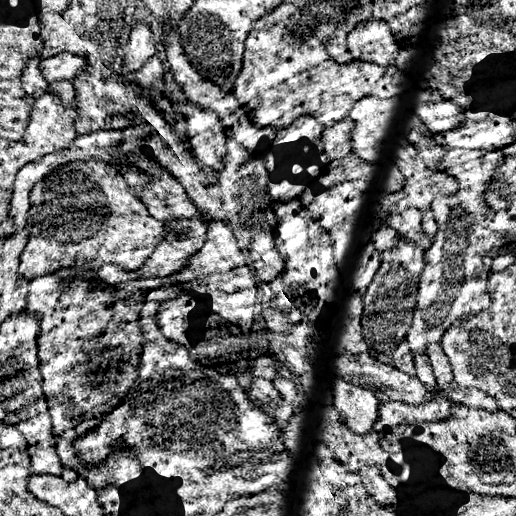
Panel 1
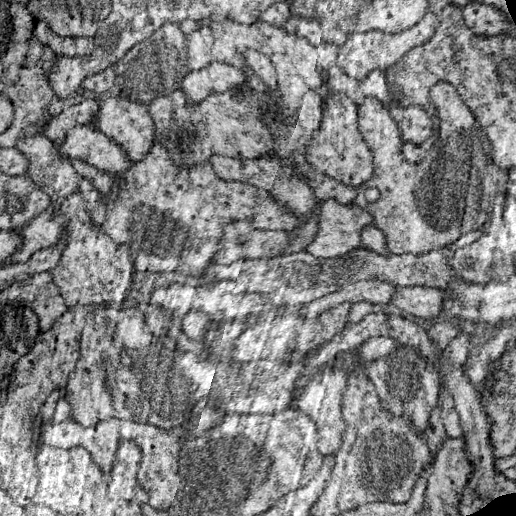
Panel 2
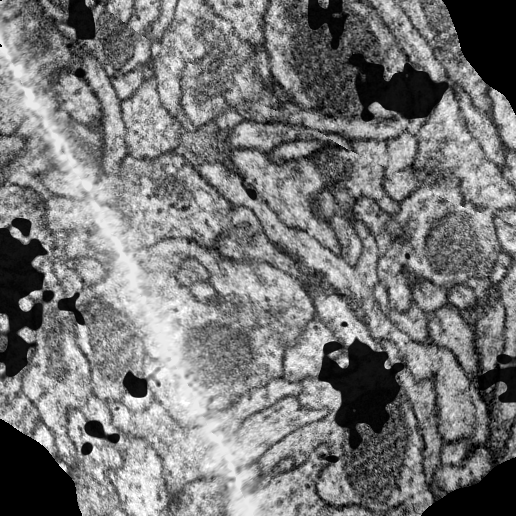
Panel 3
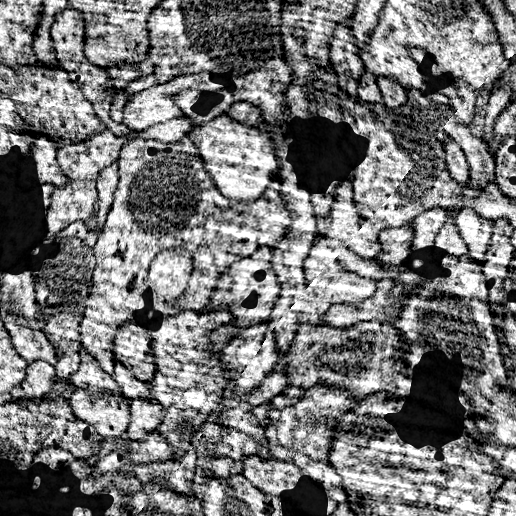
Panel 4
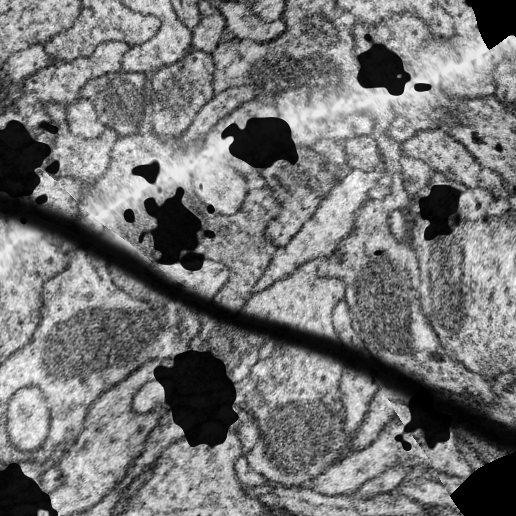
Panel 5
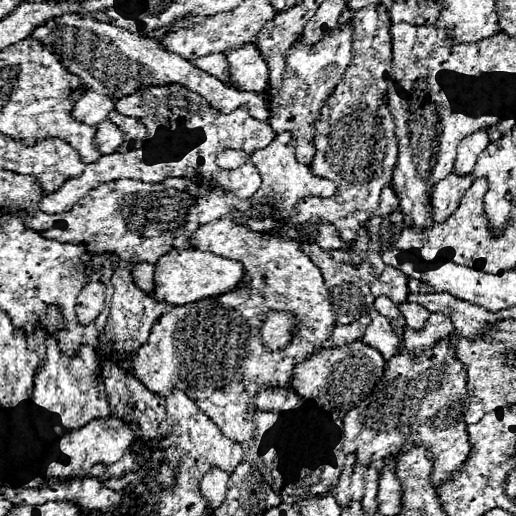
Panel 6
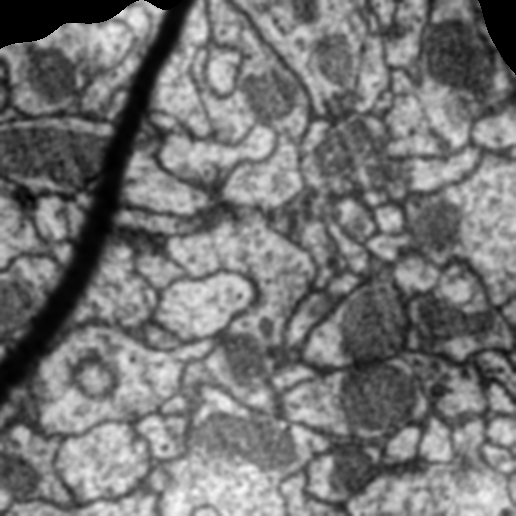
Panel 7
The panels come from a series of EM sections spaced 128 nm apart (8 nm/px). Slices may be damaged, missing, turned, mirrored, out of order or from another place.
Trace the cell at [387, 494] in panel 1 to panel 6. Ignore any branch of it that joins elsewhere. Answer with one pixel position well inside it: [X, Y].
[379, 333]

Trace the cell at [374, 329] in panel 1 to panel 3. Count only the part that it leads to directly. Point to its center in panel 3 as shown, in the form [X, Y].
[111, 350]

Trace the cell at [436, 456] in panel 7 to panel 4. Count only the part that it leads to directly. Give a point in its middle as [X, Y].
[24, 323]

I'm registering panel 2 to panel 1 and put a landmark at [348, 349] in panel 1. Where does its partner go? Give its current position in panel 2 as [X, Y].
[122, 130]

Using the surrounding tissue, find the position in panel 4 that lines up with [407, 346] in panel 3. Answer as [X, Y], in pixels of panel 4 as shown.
[317, 76]

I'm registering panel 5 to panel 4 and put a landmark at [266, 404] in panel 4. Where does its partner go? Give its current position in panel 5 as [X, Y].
[388, 194]

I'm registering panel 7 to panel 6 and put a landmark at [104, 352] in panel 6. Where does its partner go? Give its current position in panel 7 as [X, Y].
[137, 410]

